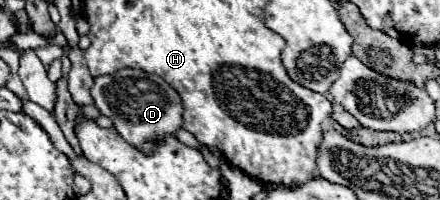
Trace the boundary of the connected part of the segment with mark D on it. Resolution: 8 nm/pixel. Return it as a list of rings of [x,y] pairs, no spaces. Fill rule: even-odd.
[[[125,67],[113,75],[99,75],[89,93],[99,113],[109,117],[117,133],[141,153],[153,155],[155,145],[167,135],[177,135],[183,125],[183,103],[179,93],[155,73]]]

